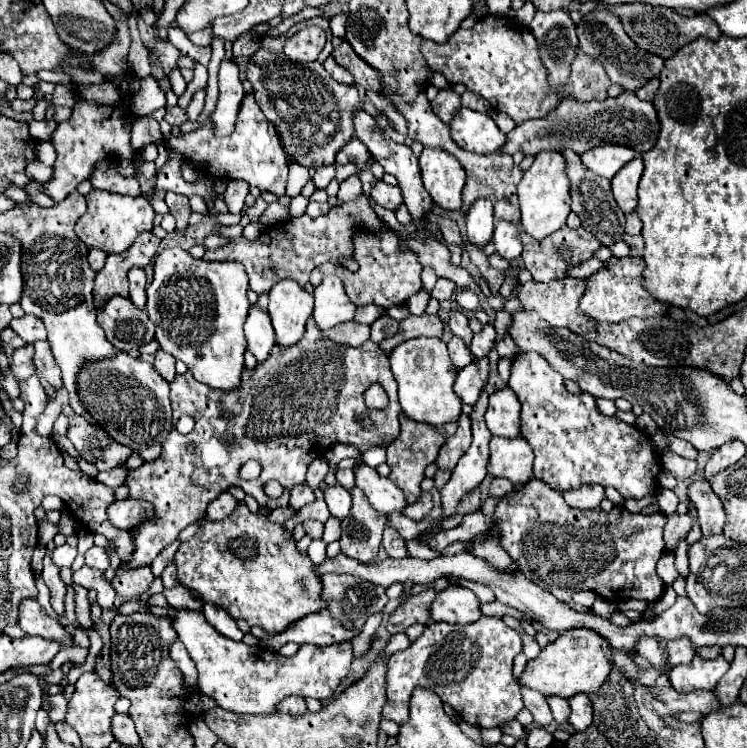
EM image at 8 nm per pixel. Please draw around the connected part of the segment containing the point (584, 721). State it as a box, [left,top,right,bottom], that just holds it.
[568,693,592,731]

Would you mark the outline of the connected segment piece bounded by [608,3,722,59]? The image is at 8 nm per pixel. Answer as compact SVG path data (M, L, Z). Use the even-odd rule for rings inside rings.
M624 3L624 5L608 7L608 9L622 19L622 25L624 25L626 33L636 41L636 45L640 49L644 49L648 53L654 53L654 55L660 55L664 59L672 57L680 47L684 47L686 43L694 41L700 35L706 35L710 39L718 39L722 35L718 25L704 13L694 15L694 17L682 17L674 9L654 7L654 5L644 5L644 3Z

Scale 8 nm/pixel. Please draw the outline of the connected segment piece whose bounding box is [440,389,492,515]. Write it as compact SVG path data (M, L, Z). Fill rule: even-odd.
M484 389L474 411L470 413L470 421L472 421L472 443L468 447L468 451L464 453L464 457L458 461L456 469L452 471L450 481L440 489L442 493L442 507L444 507L444 515L452 515L458 501L472 491L476 485L482 483L482 479L486 477L486 463L488 463L488 443L492 433L486 427L484 421L484 413L488 409L488 391Z

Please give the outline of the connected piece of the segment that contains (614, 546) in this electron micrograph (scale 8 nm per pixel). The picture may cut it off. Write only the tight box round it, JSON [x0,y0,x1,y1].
[424,477,666,603]

